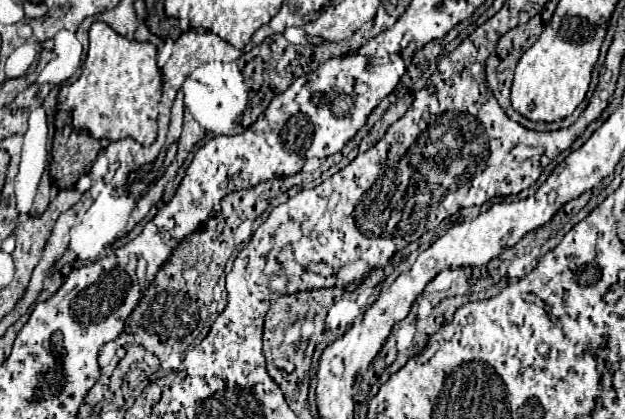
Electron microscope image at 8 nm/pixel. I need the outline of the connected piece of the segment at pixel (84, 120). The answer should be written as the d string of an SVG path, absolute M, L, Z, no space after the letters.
M93 23L89 29L89 53L83 73L75 83L63 85L59 103L71 111L77 133L87 131L95 139L119 141L125 137L141 145L151 145L157 137L157 103L161 97L161 71L157 67L157 49L151 43L129 41L117 35L105 23Z

